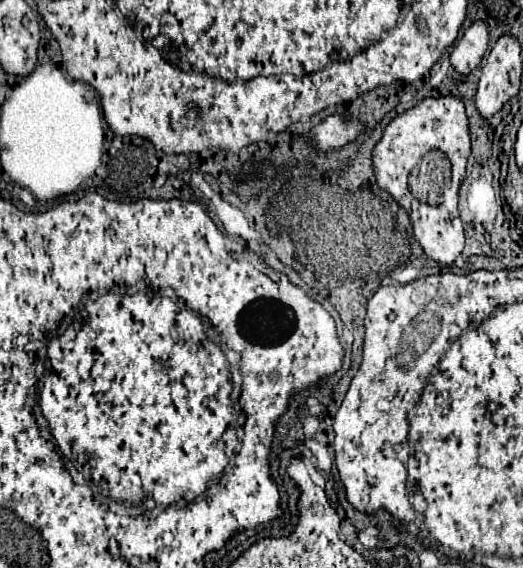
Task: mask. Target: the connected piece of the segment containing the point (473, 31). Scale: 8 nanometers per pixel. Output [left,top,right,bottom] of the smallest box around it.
[450,22,488,74]

